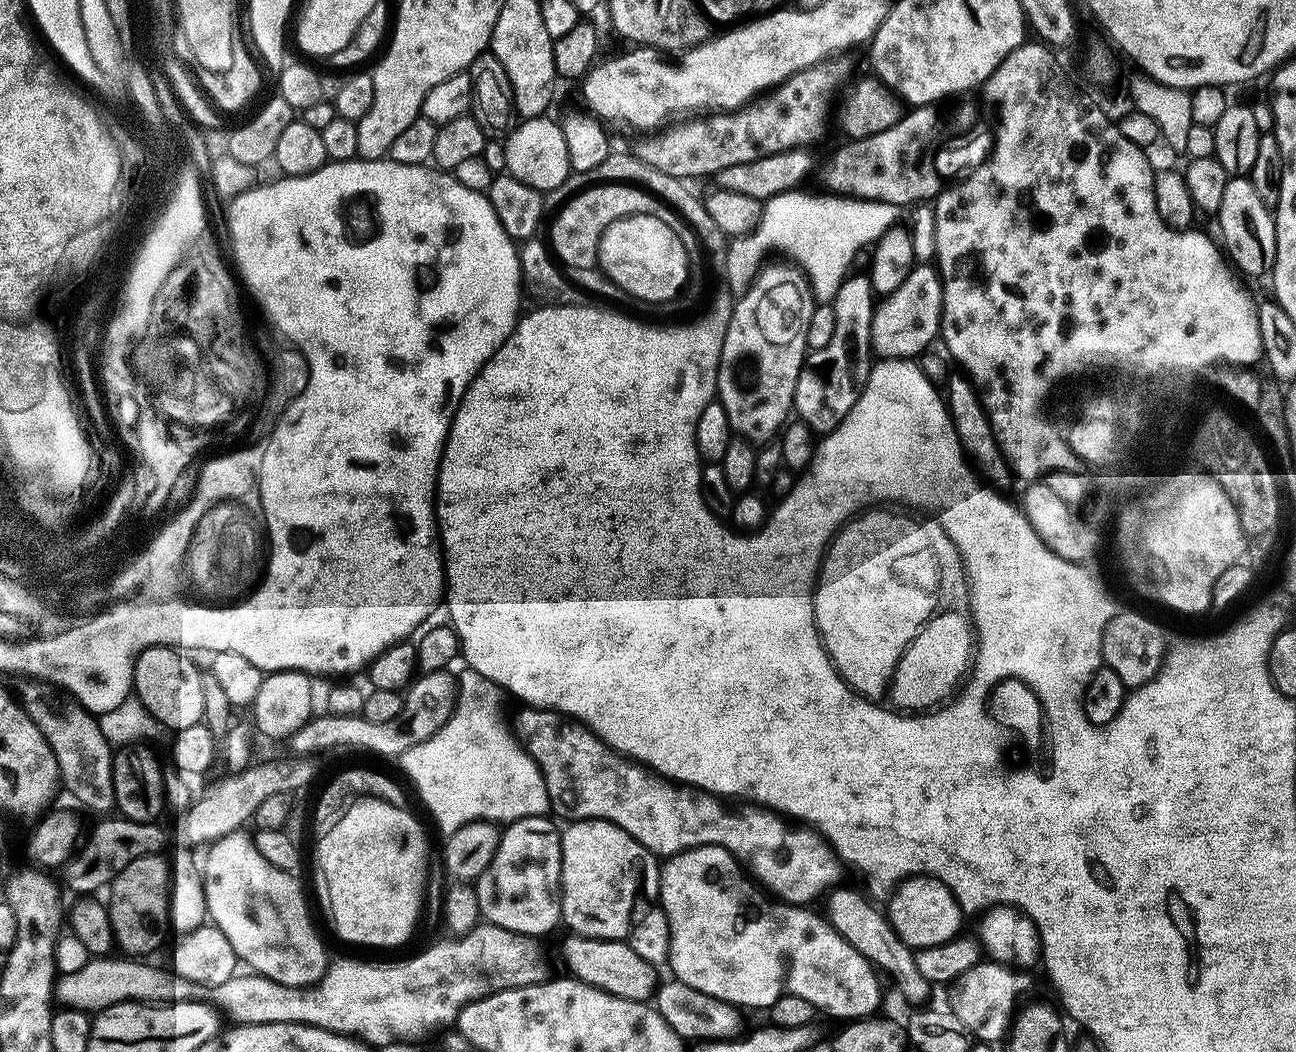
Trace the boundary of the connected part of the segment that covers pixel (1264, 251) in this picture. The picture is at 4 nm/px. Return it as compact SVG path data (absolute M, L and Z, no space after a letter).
M1234 176L1229 179L1218 219L1221 236L1219 239L1222 241L1223 251L1235 269L1237 266L1248 276L1267 277L1276 261L1276 222L1273 213L1262 202L1262 198L1258 198L1258 190L1254 190L1248 176Z

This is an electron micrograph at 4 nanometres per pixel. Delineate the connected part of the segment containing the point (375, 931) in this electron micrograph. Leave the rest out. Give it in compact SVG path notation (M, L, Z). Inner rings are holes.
M366 800L352 807L344 820L336 823L336 828L330 830L329 837L322 838L320 853L314 856L314 863L320 867L320 876L324 879L324 892L328 895L328 912L332 915L332 924L336 932L344 940L352 944L369 944L372 948L396 948L404 944L412 936L416 928L416 919L420 916L420 899L424 896L424 875L428 872L428 840L424 837L424 828L409 813L409 809L392 806L390 802Z

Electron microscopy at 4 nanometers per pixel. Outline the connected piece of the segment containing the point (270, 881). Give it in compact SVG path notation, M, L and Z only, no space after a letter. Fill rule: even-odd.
M245 829L232 831L207 849L206 860L202 862L207 917L215 927L222 930L230 946L233 946L237 959L241 963L246 962L251 971L291 988L313 987L328 972L330 955L308 914L306 898L296 880L298 878L293 873L278 870L266 858L262 858L253 835L247 832Z

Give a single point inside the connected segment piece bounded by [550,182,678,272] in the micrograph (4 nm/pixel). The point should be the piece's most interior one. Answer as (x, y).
(577, 232)

